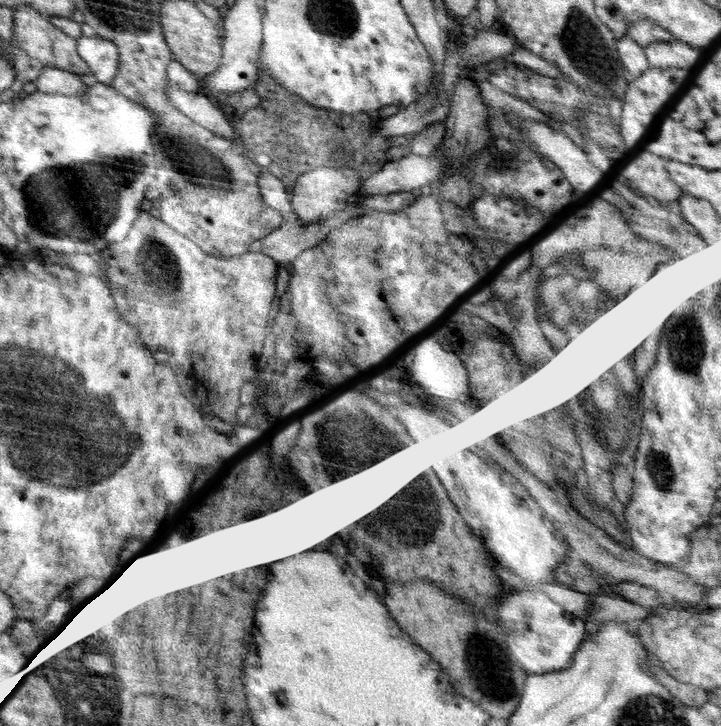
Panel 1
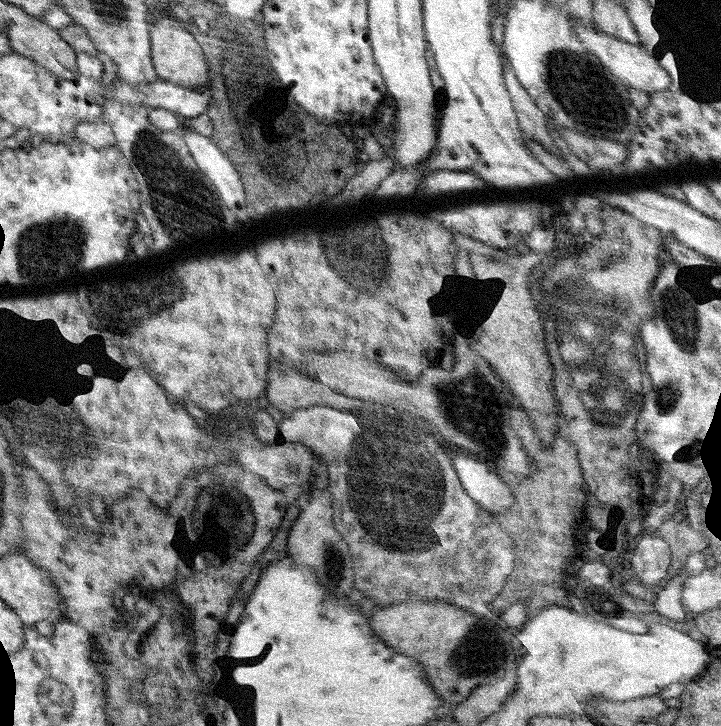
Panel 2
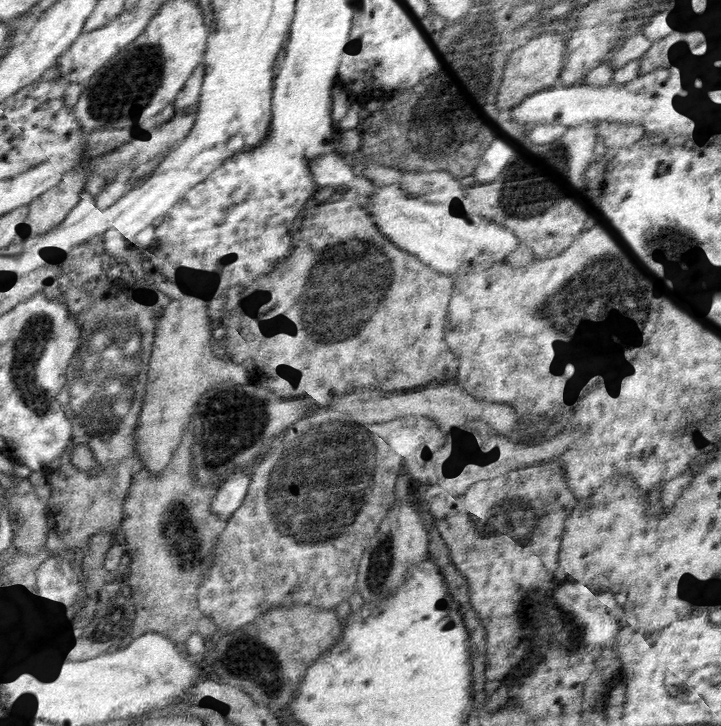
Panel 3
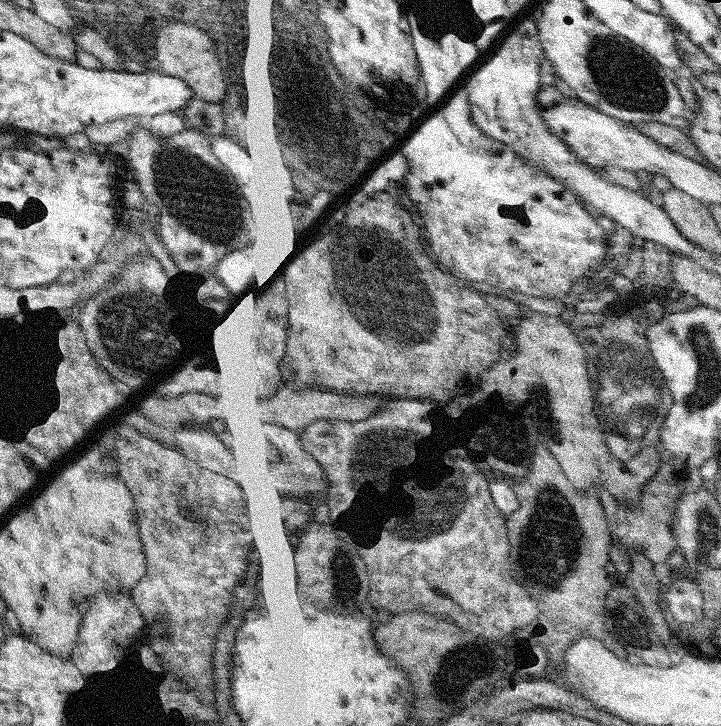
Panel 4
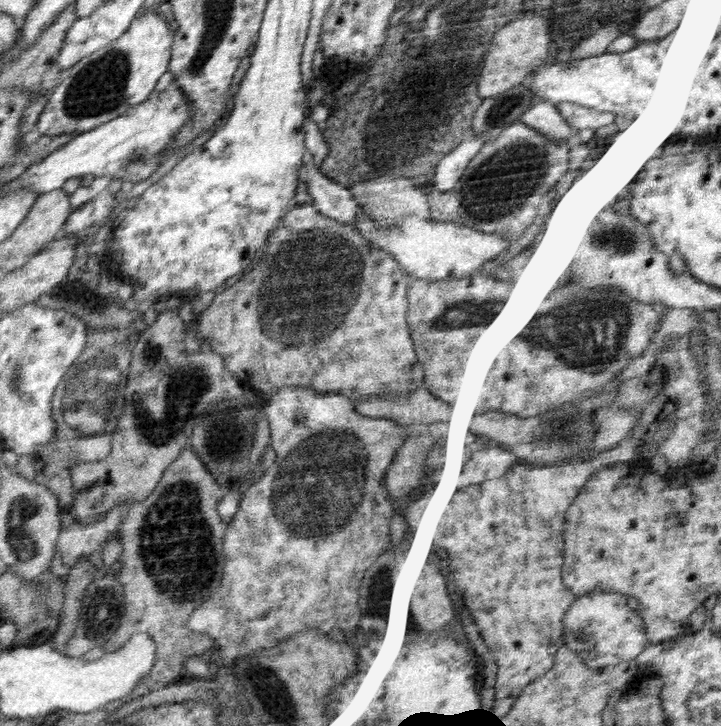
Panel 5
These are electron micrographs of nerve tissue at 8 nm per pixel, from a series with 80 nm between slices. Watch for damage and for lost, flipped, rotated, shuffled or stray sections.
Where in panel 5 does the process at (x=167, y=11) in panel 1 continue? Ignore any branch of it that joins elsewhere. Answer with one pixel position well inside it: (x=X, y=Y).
(x=519, y=47)

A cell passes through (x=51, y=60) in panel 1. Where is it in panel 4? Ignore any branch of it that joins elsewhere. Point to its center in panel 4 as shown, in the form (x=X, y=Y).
(x=1, y=13)

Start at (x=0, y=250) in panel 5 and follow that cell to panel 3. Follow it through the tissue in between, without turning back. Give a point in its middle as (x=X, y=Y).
(x=48, y=210)

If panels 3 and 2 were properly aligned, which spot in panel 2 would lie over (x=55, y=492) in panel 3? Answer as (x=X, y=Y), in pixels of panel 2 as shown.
(x=651, y=482)

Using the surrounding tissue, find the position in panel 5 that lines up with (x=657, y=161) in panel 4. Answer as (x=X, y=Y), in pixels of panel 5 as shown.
(x=75, y=161)

